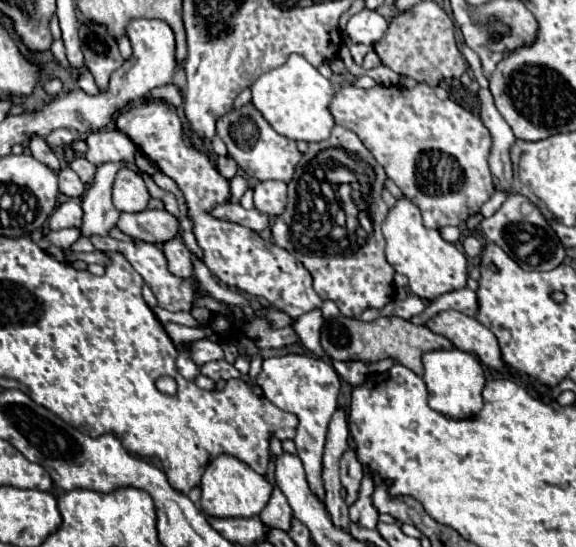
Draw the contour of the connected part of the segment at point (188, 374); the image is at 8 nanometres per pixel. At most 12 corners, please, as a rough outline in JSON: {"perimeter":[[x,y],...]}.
{"perimeter":[[179,353],[177,371],[185,379],[199,373],[187,353]]}

